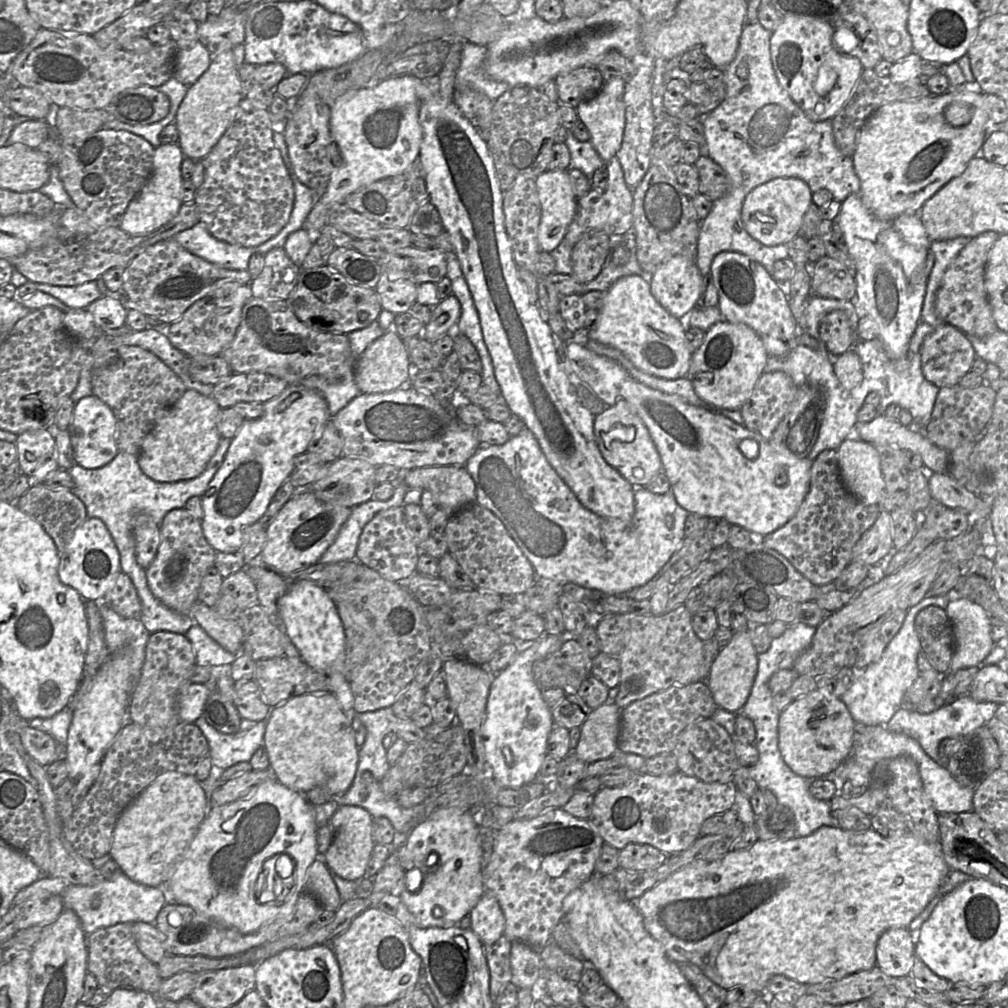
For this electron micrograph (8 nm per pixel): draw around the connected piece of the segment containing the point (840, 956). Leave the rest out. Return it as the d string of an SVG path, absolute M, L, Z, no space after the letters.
M822 826L818 828L816 831L814 831L812 834L807 836L802 836L802 837L796 836L794 838L785 839L785 840L758 839L750 847L743 848L740 850L731 849L723 857L717 860L711 862L691 863L675 871L666 879L662 880L654 887L644 892L637 900L631 902L633 902L636 909L641 914L646 931L663 946L666 955L671 960L675 961L676 963L688 962L696 965L711 981L713 981L715 984L719 985L720 987L726 990L729 990L733 987L746 987L750 990L762 994L765 993L766 991L766 985L769 979L774 975L783 975L787 978L808 985L808 984L821 983L825 980L841 979L855 972L862 971L862 970L869 970L873 968L874 966L876 966L876 945L880 935L884 931L890 928L908 928L910 922L916 916L918 916L925 909L928 903L935 897L944 878L947 876L950 870L951 869L948 867L948 865L944 860L941 844L939 843L939 841L933 843L925 843L919 840L918 838L916 838L914 835L912 835L909 832L906 832L905 834L896 837L883 837L871 828L864 831L853 831L853 830L843 830L838 826Z

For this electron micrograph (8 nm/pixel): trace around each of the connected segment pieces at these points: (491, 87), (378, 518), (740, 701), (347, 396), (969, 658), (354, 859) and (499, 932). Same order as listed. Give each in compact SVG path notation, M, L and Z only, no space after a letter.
M464 41L461 49L460 65L455 75L457 86L466 86L485 94L495 101L509 88L509 84L491 78L484 67L488 45L478 45Z
M402 507L378 512L363 528L359 538L356 559L375 570L386 580L405 581L416 573L419 549L407 528Z
M751 626L734 632L729 643L720 649L713 660L706 683L717 707L732 713L739 713L745 705L757 674L758 653L750 637Z
M347 367L344 375L336 382L328 382L324 377L311 375L302 379L300 384L324 397L331 417L361 393L354 380L353 367Z
M956 598L945 609L955 635L955 652L949 672L978 666L991 652L990 614L980 605L968 599Z
M351 805L338 807L331 818L334 838L328 850L320 857L332 873L344 880L354 881L365 874L375 845L372 838L372 818L367 810Z
M484 892L468 916L470 930L482 945L492 944L503 935L505 918L497 899L491 893Z

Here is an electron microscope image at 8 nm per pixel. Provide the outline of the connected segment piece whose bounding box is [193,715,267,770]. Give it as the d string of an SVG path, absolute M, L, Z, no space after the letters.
M202 715L197 718L193 724L200 729L207 740L213 768L225 770L237 763L249 762L254 752L263 745L267 718L257 723L245 724L242 720L241 729L235 734L223 734L218 732L206 722Z

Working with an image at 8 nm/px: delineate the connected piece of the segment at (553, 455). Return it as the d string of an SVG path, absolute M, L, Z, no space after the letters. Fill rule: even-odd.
M440 94L430 96L421 103L419 122L423 130L419 160L425 173L429 200L437 208L444 230L450 236L453 251L478 311L484 342L506 405L534 434L549 464L585 508L602 518L630 523L635 511L634 487L601 455L594 437L595 415L585 408L575 386L559 368L554 333L541 317L539 306L531 302L525 285L519 279L505 227L503 192L487 143L457 105L443 99Z

